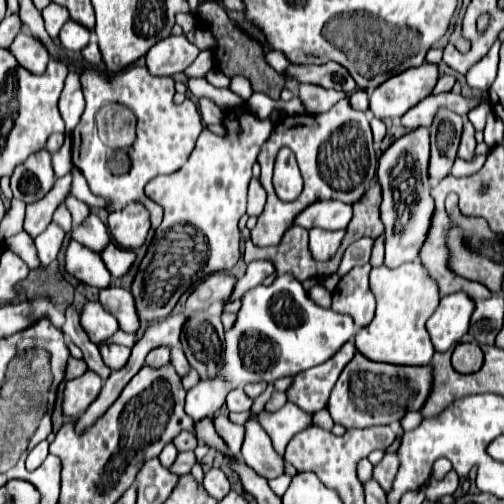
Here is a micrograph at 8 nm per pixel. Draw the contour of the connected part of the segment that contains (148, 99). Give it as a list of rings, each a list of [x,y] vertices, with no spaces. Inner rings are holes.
[[[138,65],[128,67],[118,75],[112,75],[110,81],[104,79],[96,69],[90,71],[90,67],[88,67],[80,75],[80,81],[82,81],[84,97],[86,97],[86,111],[74,133],[74,141],[76,141],[76,147],[72,151],[74,167],[78,167],[84,173],[88,187],[94,195],[110,201],[106,207],[108,213],[120,211],[120,207],[126,207],[130,203],[142,203],[150,213],[152,229],[156,229],[162,223],[164,211],[162,211],[162,207],[158,207],[158,203],[154,203],[152,199],[146,197],[144,185],[158,175],[178,171],[186,163],[186,159],[190,157],[190,153],[196,145],[196,139],[202,131],[202,117],[198,113],[198,107],[190,99],[186,99],[182,105],[176,105],[172,99],[174,97],[174,81],[170,77],[150,75],[146,67],[138,67]],[[106,103],[124,103],[126,107],[130,107],[134,111],[134,115],[138,119],[138,137],[136,137],[134,145],[128,147],[130,167],[128,167],[128,171],[122,171],[122,173],[116,173],[114,167],[108,167],[108,153],[106,153],[104,145],[100,143],[100,139],[96,137],[94,115]]]

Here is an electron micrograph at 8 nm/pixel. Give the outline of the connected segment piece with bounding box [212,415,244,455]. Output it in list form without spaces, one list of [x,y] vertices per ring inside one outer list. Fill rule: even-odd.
[[[218,415],[212,419],[214,427],[218,431],[218,437],[226,443],[226,447],[230,449],[232,455],[240,455],[240,447],[242,447],[242,437],[244,437],[244,427],[232,423],[226,415]]]

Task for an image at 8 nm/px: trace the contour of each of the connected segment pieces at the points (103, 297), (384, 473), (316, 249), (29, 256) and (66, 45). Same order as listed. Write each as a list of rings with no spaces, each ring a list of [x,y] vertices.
[[[106,287],[106,289],[100,289],[98,299],[100,299],[102,307],[106,307],[106,311],[110,311],[118,319],[118,325],[124,333],[138,331],[140,321],[138,321],[136,309],[134,309],[134,297],[128,289]]]
[[[386,453],[384,459],[374,465],[374,471],[372,471],[372,477],[380,483],[380,487],[384,491],[390,491],[390,479],[394,479],[398,471],[398,455],[396,453]]]
[[[320,227],[310,229],[310,251],[314,259],[328,261],[336,253],[342,237],[344,237],[344,231],[328,231]]]
[[[20,231],[20,233],[12,235],[12,237],[8,237],[8,239],[6,239],[6,247],[8,247],[10,251],[14,251],[18,257],[22,257],[22,259],[28,263],[30,269],[42,267],[40,261],[38,261],[38,255],[36,255],[34,241],[32,241],[32,237],[30,237],[26,231]]]
[[[66,21],[58,39],[60,39],[60,45],[62,49],[66,51],[82,51],[82,47],[86,47],[86,43],[90,41],[90,31],[86,27],[82,27],[80,23],[76,21]]]

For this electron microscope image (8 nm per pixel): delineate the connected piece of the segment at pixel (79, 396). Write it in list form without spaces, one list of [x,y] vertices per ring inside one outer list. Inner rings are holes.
[[[90,369],[82,377],[68,381],[64,391],[64,403],[62,403],[64,415],[80,417],[86,411],[86,407],[98,397],[100,389],[102,389],[102,379],[98,373]]]

